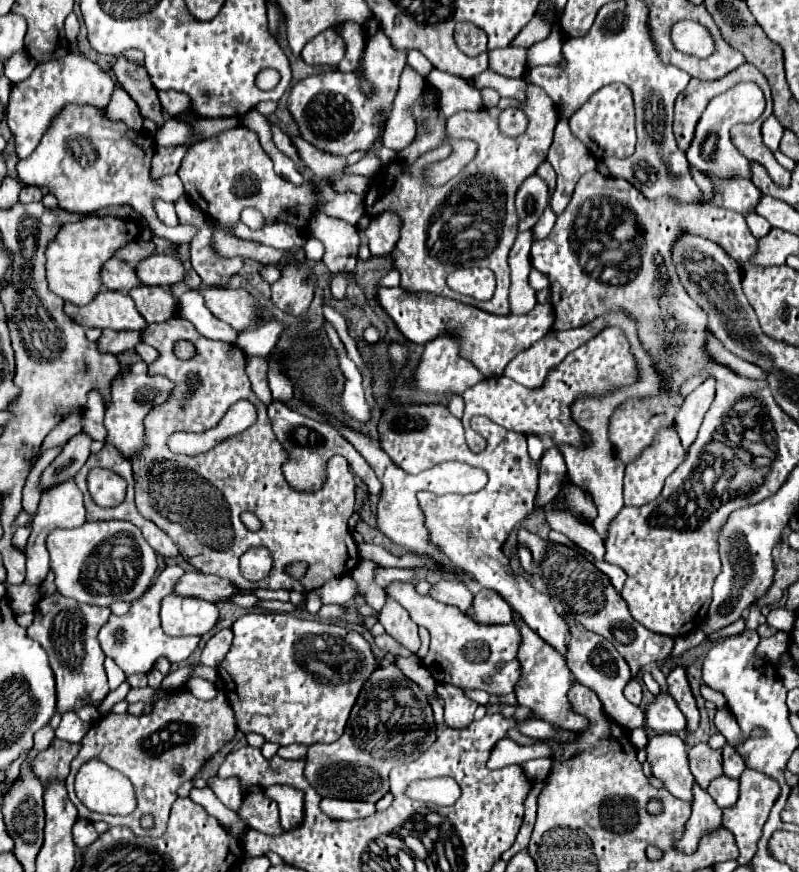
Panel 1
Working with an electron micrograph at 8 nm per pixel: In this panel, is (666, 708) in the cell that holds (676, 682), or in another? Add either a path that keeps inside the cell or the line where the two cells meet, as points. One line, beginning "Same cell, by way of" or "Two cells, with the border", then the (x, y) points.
Two cells, with the border (667, 693), (669, 693), (675, 699), (677, 706), (685, 715), (687, 721), (685, 732)

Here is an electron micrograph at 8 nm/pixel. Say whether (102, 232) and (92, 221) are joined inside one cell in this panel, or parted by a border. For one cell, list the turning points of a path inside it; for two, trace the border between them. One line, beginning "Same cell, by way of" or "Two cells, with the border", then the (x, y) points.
Same cell, by way of (102, 231)

